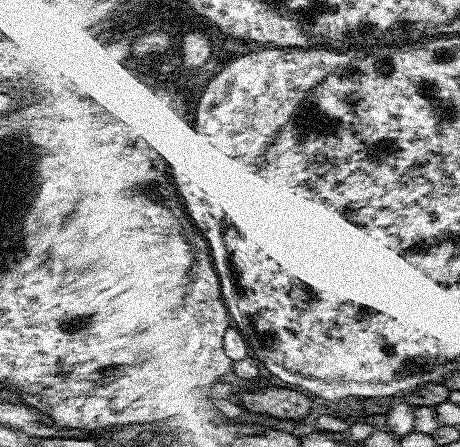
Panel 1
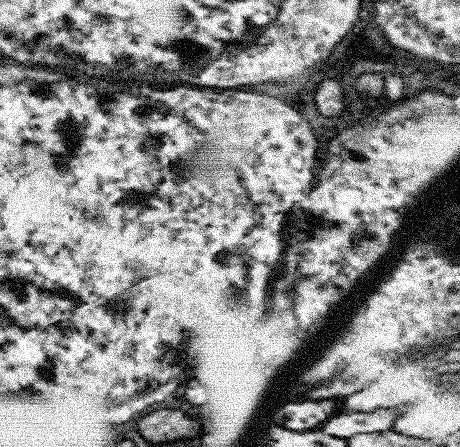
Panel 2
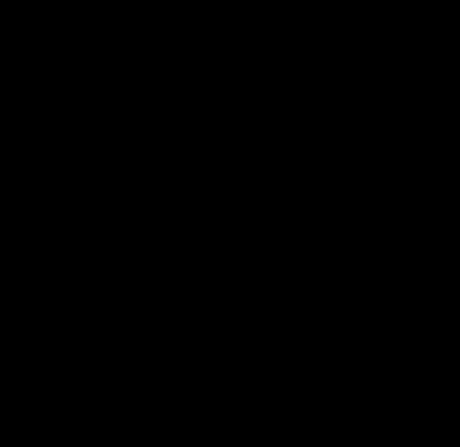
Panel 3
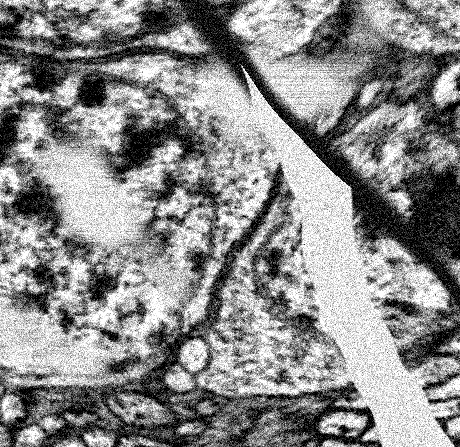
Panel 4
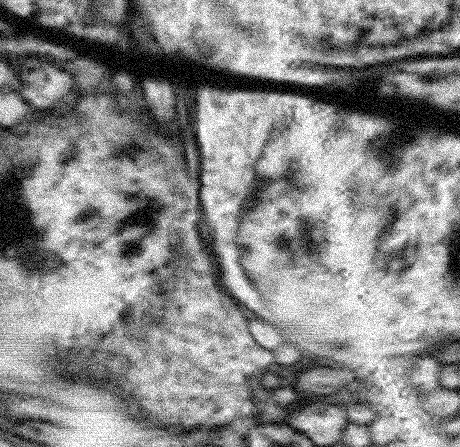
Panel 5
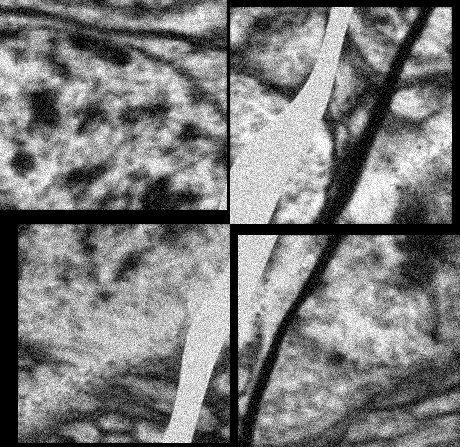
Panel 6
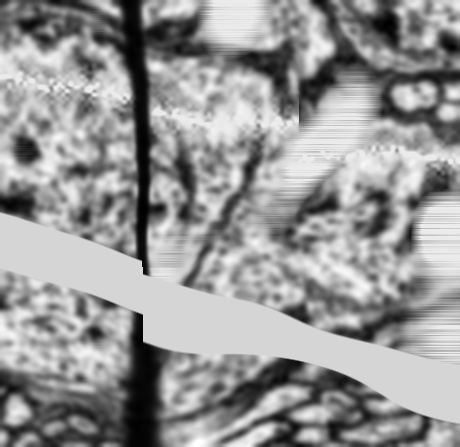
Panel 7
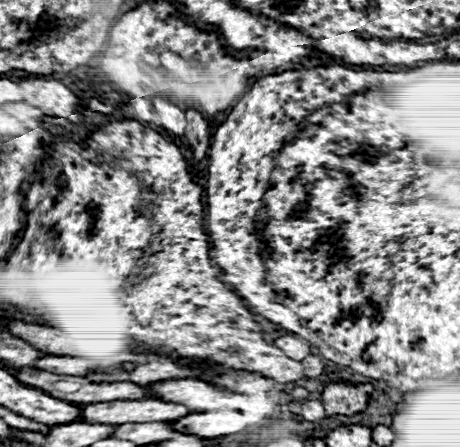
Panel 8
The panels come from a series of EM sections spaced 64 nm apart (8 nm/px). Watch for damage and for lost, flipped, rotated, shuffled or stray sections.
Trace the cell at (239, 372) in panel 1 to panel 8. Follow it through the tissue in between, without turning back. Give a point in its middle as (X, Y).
(314, 366)

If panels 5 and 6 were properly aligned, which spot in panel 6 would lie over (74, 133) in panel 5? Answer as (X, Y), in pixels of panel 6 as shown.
(383, 136)

